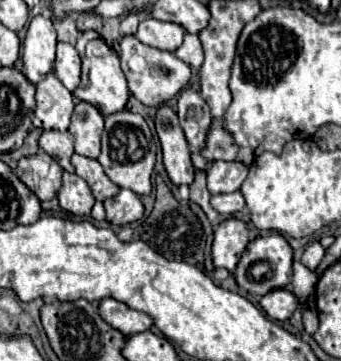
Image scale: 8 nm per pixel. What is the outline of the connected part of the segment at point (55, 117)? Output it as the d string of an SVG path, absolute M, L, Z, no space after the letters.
M49 73L43 81L37 83L37 109L33 115L33 125L49 131L67 131L69 119L73 113L73 95L65 89L65 85L55 77L55 73Z

